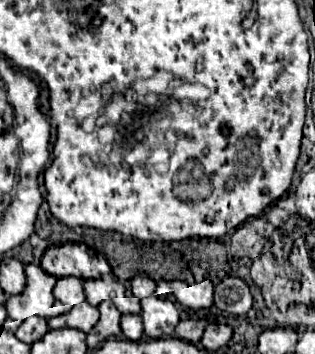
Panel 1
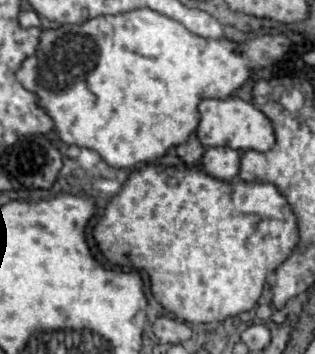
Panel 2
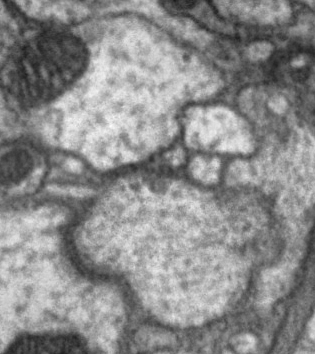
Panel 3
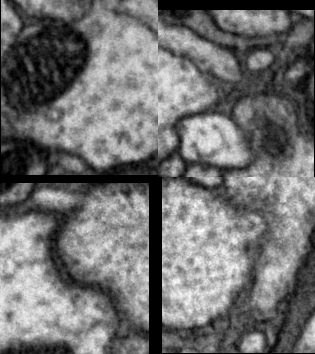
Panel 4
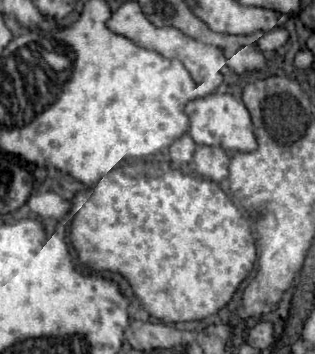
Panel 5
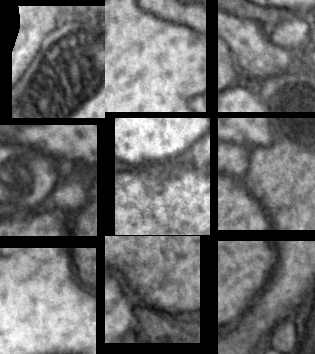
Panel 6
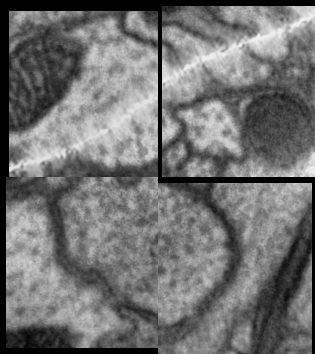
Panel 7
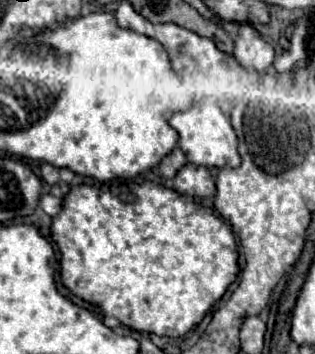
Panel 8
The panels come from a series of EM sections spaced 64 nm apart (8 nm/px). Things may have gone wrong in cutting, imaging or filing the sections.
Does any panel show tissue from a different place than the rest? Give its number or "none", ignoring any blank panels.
1

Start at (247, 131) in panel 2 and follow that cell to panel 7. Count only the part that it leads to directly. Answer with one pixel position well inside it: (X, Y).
(211, 130)

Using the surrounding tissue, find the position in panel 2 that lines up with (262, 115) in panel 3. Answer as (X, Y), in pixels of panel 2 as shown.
(276, 110)

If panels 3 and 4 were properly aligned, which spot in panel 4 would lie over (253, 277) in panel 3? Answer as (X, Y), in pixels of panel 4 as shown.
(257, 276)

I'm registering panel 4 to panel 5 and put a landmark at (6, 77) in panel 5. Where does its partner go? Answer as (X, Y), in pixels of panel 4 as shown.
(18, 64)

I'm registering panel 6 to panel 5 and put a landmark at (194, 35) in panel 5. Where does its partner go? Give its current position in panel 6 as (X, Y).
(235, 9)

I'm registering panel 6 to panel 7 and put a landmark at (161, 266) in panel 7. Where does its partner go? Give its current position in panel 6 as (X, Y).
(181, 252)

